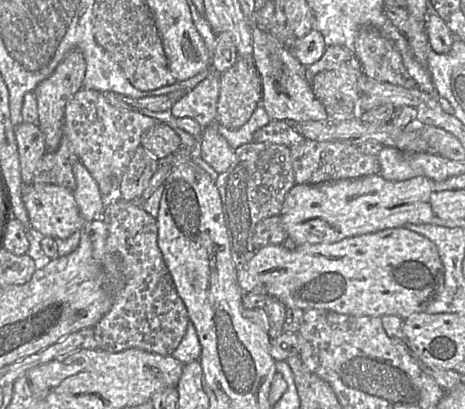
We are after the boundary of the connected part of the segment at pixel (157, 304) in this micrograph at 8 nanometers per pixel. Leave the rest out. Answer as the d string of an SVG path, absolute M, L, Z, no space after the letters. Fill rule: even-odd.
M116 198L111 204L105 206L100 219L108 229L100 264L113 290L113 301L110 310L93 327L98 349L92 350L120 352L137 348L160 355L172 355L186 333L189 316L158 247L156 218L136 202L126 202Z

